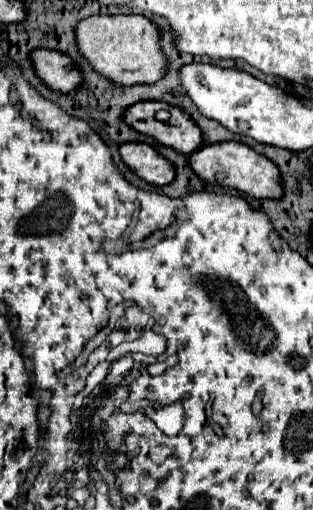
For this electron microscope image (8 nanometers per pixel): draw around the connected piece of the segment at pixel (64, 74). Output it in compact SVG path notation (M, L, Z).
M33 50L31 52L31 62L35 68L35 74L51 88L57 92L71 92L81 84L79 70L67 58L65 54L57 50Z

